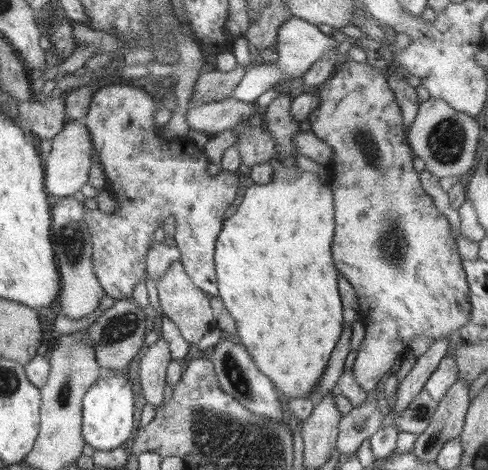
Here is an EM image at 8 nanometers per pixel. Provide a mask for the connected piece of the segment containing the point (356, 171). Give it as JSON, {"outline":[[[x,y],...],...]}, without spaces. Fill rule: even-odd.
{"outline":[[[350,60],[344,64],[339,64],[333,75],[315,91],[319,97],[319,104],[314,111],[310,112],[308,121],[310,122],[312,132],[332,149],[332,155],[334,155],[328,167],[331,174],[328,186],[333,193],[335,209],[335,234],[331,246],[332,258],[337,271],[353,285],[361,309],[360,317],[365,325],[366,335],[357,350],[352,372],[360,388],[370,395],[375,393],[378,382],[384,377],[384,374],[392,369],[394,361],[398,358],[404,358],[411,352],[410,341],[417,337],[417,335],[424,335],[431,340],[444,339],[449,333],[456,334],[458,329],[468,323],[471,316],[471,291],[469,290],[467,275],[462,265],[463,259],[459,255],[455,236],[452,236],[452,230],[450,230],[450,224],[446,217],[437,210],[432,197],[426,194],[421,187],[419,174],[413,166],[416,156],[407,143],[408,128],[402,123],[401,111],[384,74],[370,66],[368,62]]]}

